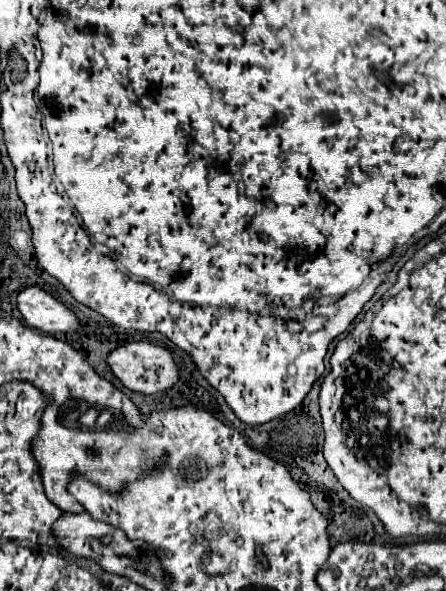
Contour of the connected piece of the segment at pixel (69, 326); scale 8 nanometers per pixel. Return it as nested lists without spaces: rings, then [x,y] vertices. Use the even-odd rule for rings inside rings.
[[[40,287],[22,289],[18,293],[18,309],[30,327],[44,333],[74,333],[82,329],[78,317]]]

